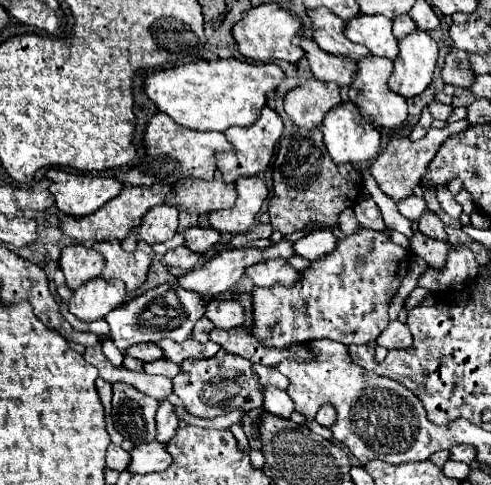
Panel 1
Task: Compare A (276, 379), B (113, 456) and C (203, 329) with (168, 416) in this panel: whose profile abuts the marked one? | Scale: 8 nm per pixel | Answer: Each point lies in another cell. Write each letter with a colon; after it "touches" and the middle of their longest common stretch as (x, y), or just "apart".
A: apart
B: apart
C: apart

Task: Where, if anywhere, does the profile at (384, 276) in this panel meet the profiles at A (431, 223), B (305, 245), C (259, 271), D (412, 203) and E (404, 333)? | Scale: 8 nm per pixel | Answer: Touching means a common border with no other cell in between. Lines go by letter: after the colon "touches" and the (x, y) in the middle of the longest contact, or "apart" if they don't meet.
A: apart
B: touches (328, 254)
C: touches (280, 284)
D: apart
E: touches (382, 331)

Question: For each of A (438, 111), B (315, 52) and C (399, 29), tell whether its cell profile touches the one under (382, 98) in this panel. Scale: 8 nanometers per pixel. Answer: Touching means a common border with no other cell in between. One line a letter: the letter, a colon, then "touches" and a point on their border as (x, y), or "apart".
A: apart
B: touches (355, 75)
C: apart

